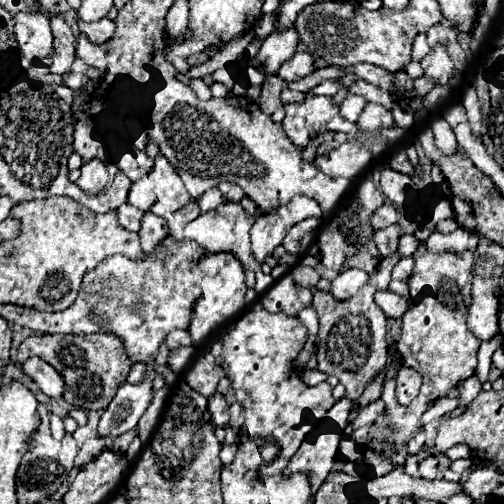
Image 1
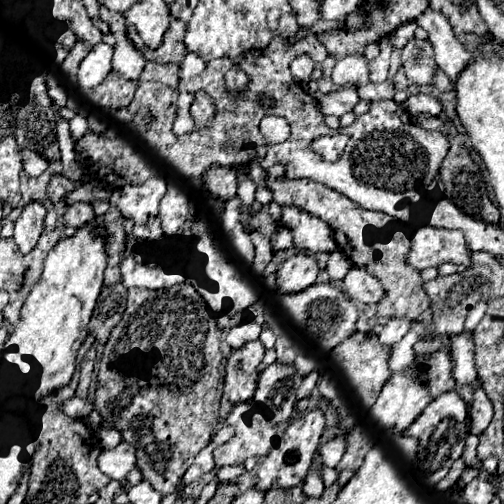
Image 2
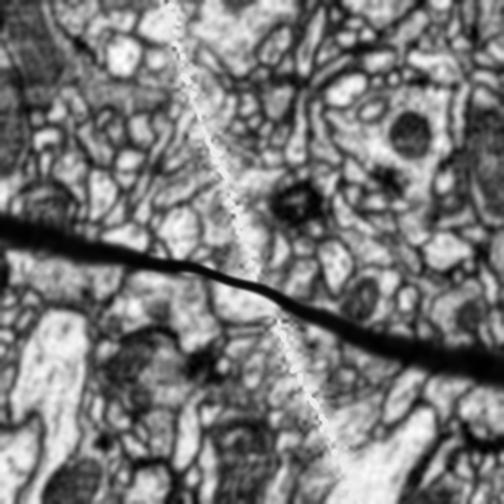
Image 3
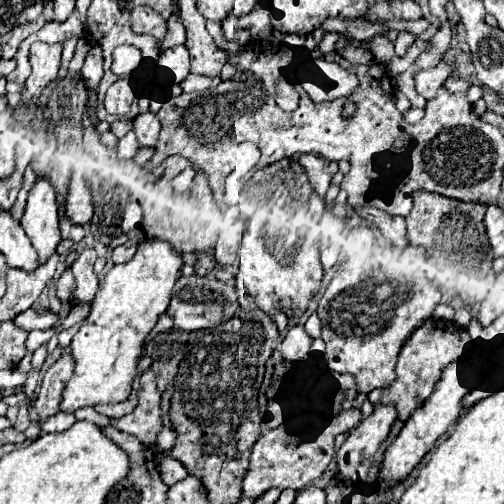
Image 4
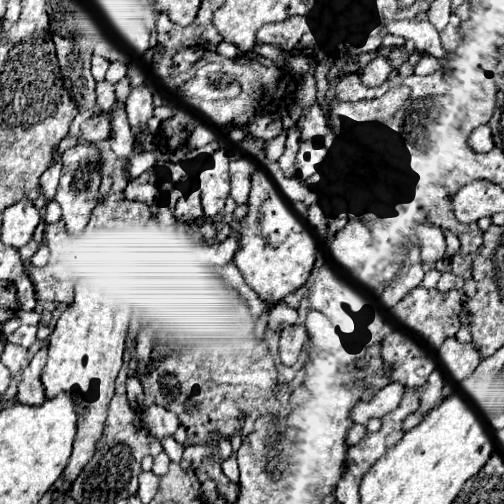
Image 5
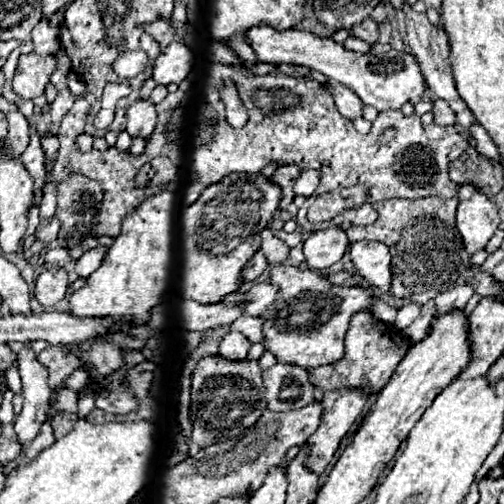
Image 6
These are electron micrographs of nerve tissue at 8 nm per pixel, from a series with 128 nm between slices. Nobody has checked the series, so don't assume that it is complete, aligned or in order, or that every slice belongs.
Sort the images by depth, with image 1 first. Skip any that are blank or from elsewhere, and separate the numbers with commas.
1, 3, 5, 2, 4, 6

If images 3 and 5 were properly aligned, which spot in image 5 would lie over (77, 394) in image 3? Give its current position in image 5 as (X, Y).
(106, 392)

